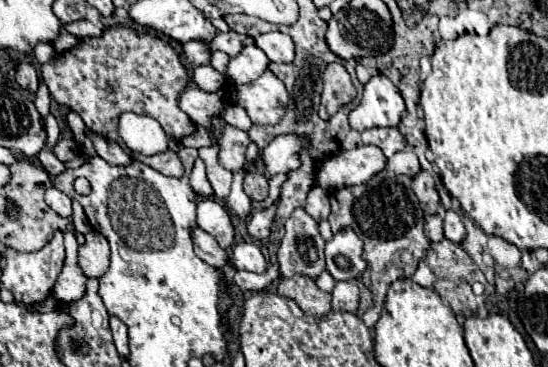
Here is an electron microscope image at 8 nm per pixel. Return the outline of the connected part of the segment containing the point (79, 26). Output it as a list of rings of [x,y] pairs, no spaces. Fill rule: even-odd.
[[[77,21],[77,23],[71,23],[71,25],[65,25],[65,31],[73,33],[75,37],[83,39],[83,37],[101,37],[103,29],[99,25],[93,25],[91,21]]]

